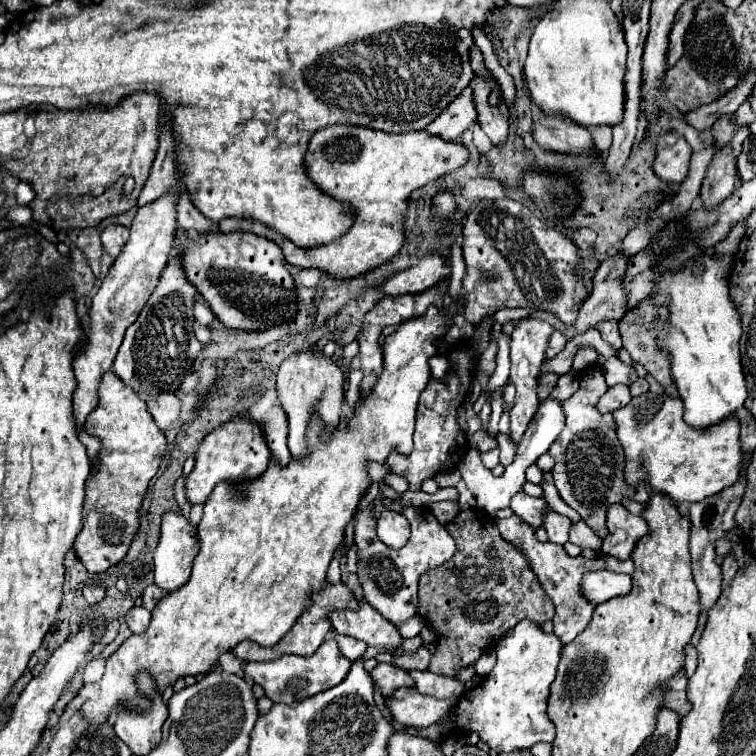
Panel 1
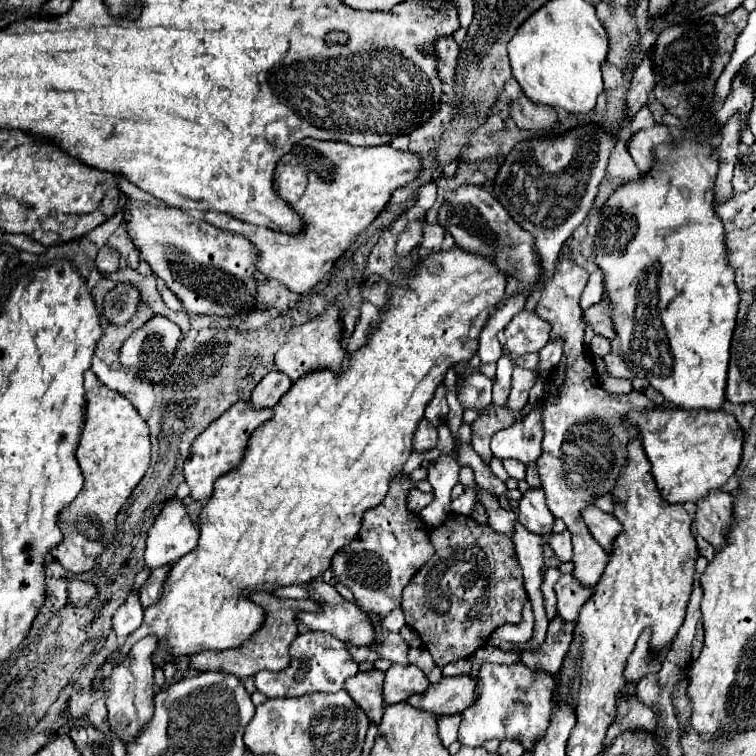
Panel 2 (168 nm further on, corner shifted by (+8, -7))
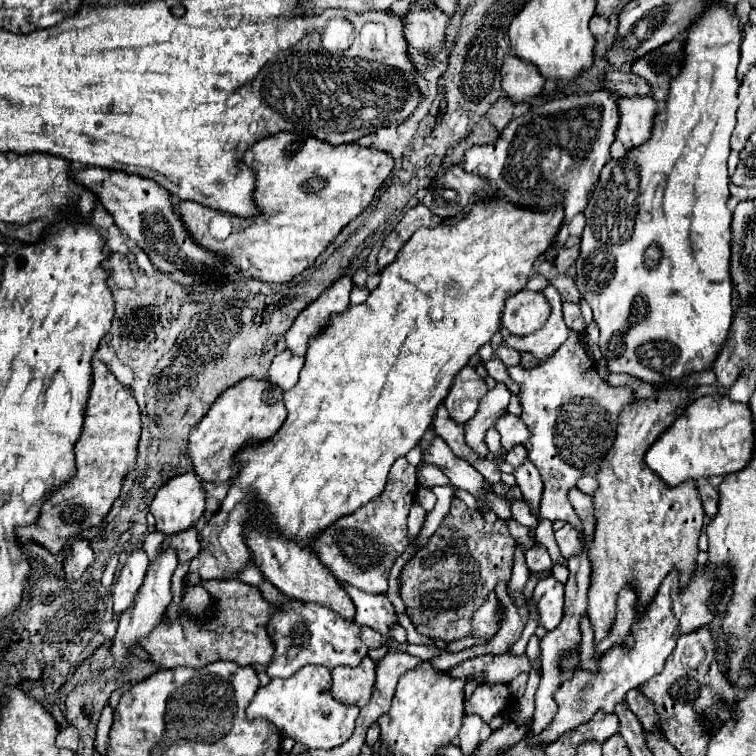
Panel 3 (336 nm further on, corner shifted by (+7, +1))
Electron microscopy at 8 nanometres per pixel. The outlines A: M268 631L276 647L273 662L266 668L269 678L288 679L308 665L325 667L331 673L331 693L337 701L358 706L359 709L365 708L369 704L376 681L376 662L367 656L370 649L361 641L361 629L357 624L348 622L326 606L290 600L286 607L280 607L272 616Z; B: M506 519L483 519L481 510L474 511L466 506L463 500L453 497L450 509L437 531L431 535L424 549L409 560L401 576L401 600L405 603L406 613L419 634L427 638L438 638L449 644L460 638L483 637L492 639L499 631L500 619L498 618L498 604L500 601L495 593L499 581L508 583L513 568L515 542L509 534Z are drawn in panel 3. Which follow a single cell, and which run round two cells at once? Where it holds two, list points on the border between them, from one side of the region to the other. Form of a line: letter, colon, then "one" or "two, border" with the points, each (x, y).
A: two, border (366, 654), (355, 666), (339, 666), (330, 672)
B: two, border (494, 593), (491, 593), (472, 615), (472, 635)

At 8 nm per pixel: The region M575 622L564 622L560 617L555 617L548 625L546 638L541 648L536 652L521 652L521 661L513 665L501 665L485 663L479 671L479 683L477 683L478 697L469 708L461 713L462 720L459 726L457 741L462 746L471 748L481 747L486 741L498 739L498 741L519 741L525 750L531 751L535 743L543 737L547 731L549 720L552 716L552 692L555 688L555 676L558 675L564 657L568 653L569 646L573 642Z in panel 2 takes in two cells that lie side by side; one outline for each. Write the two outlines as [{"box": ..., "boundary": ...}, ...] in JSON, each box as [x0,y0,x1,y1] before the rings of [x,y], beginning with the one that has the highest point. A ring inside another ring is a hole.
[{"box":[521,617,575,676],"boundary":[[[555,617],[548,625],[541,648],[536,652],[521,652],[521,662],[531,670],[557,676],[569,646],[573,642],[575,626],[575,622],[564,622],[560,617]]]},{"box":[456,661,555,751],"boundary":[[[521,661],[513,665],[483,664],[479,671],[479,683],[477,683],[478,697],[461,713],[462,720],[456,740],[462,746],[471,748],[481,747],[486,741],[493,739],[498,739],[500,742],[519,741],[525,750],[531,751],[547,731],[552,716],[551,697],[554,688],[555,677],[539,670],[531,670]]]}]

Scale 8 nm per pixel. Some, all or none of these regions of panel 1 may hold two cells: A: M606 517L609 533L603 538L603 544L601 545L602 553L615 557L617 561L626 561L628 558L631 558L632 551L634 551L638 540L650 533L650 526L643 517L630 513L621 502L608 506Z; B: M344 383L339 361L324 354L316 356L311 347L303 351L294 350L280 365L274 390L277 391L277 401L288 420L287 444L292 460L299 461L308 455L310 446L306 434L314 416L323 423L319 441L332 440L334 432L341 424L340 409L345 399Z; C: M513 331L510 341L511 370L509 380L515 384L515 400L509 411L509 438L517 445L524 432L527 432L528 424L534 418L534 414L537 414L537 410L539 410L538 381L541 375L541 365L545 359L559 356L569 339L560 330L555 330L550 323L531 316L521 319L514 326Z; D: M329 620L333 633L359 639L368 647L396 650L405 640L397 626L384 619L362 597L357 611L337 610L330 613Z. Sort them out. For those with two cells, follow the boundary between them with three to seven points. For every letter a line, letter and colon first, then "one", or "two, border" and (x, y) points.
A: one
B: one
C: two, border (555, 330), (549, 336), (544, 352), (547, 357)
D: one

